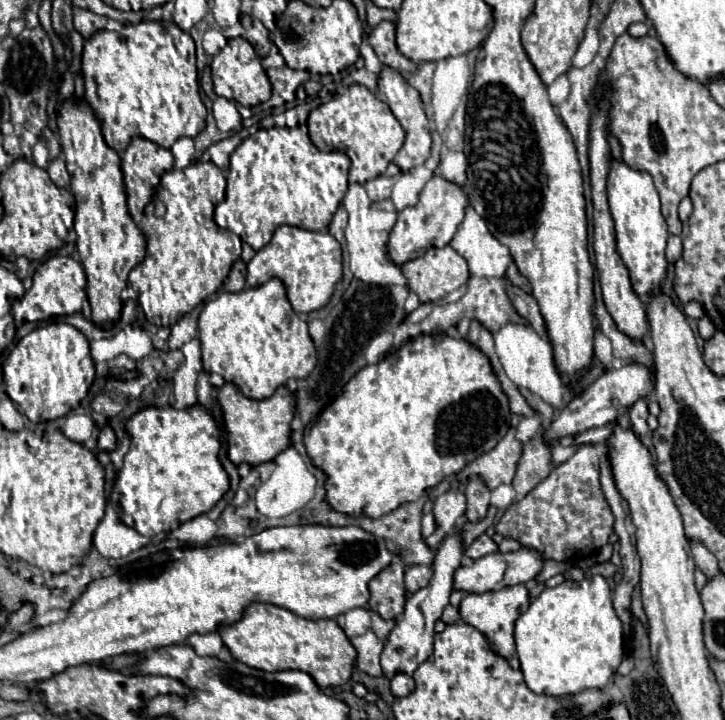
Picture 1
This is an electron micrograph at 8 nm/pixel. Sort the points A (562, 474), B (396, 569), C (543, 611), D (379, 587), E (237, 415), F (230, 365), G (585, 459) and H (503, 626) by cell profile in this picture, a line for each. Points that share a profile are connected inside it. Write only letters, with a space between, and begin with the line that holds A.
A G
B D
C
E
F
H

